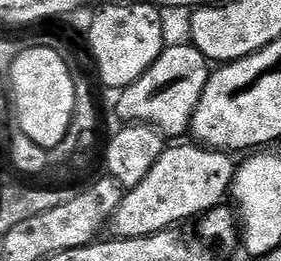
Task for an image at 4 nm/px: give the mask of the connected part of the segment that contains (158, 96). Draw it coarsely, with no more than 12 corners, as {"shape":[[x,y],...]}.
{"shape":[[190,44],[168,45],[123,87],[120,123],[164,139],[191,129],[209,63]]}

